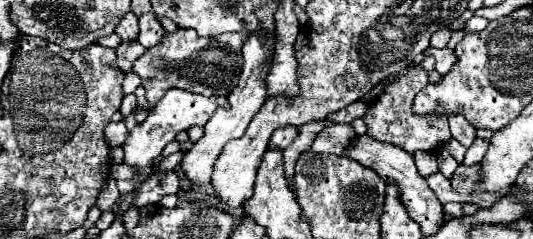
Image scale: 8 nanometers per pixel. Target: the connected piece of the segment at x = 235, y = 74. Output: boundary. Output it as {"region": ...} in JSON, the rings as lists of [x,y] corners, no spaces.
{"region":[[[177,30],[173,34],[165,34],[163,40],[149,48],[139,60],[133,64],[133,72],[141,76],[141,84],[147,90],[147,102],[153,110],[163,94],[171,88],[183,88],[191,92],[199,92],[205,96],[229,96],[231,88],[237,84],[241,72],[241,48],[247,40],[249,32],[229,32],[217,38],[197,36],[195,30]]]}

